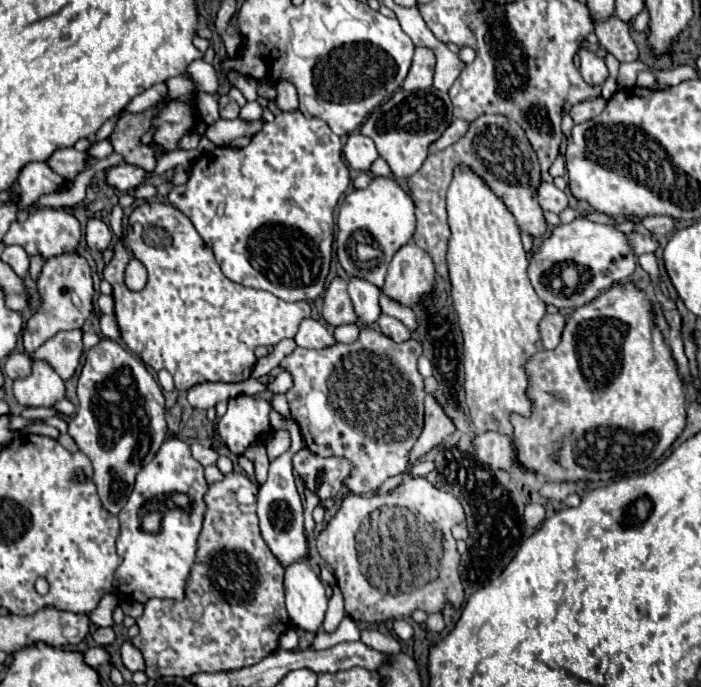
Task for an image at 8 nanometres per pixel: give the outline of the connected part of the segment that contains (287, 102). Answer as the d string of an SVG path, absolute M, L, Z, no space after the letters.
M287 78L279 80L275 84L275 88L277 88L277 98L275 98L277 106L281 110L287 110L287 112L289 110L297 110L297 88Z

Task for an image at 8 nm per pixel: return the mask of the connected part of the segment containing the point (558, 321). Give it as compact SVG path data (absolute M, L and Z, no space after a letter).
M547 314L543 318L541 324L541 342L545 346L545 350L553 350L557 348L557 344L561 342L561 332L565 328L565 316L561 314Z

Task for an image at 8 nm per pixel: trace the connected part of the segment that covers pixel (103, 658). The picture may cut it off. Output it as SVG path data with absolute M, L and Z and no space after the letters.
M97 646L97 648L89 648L89 650L85 650L85 652L83 652L83 660L85 660L87 666L97 668L97 666L109 662L109 654L107 654L103 648Z

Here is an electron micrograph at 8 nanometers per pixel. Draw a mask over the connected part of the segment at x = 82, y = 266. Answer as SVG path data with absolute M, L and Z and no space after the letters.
M79 254L55 256L43 264L43 272L37 280L37 290L41 296L41 306L31 314L23 330L25 352L35 352L43 342L61 330L75 330L85 324L93 310L93 280L91 268Z

